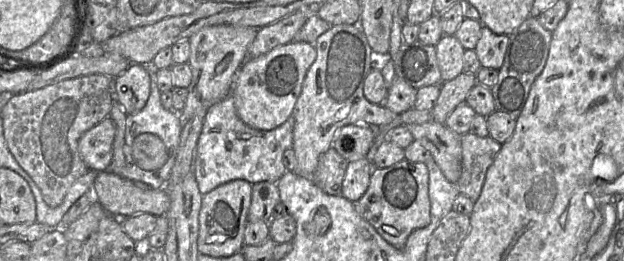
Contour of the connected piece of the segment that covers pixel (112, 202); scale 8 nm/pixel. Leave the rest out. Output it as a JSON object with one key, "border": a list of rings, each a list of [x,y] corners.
{"border":[[[110,170],[98,172],[93,195],[107,214],[119,219],[142,213],[163,216],[170,207],[170,198],[164,189],[140,189]]]}

